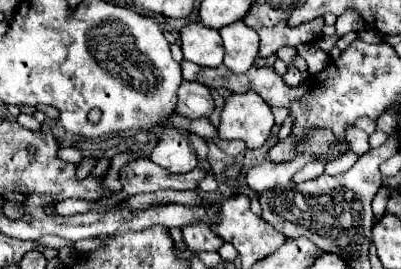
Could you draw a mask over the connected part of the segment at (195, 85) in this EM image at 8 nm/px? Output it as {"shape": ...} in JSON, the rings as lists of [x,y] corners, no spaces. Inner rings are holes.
{"shape":[[[185,82],[179,86],[179,102],[177,112],[185,118],[201,118],[209,116],[215,110],[215,100],[211,90],[199,82]]]}

